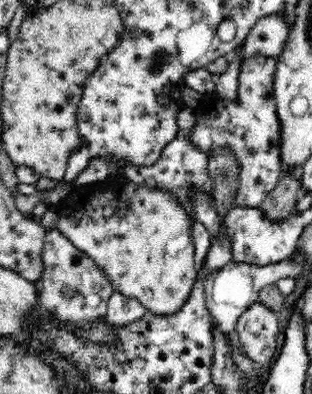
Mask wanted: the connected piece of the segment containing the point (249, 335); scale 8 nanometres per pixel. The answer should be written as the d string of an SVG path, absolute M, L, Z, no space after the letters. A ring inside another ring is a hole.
M260 300L240 314L234 332L242 344L242 352L248 354L254 364L258 362L262 366L268 366L268 362L272 362L276 356L278 334L284 330L282 318L278 316L278 312L272 312Z

